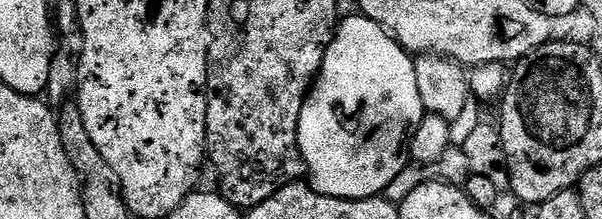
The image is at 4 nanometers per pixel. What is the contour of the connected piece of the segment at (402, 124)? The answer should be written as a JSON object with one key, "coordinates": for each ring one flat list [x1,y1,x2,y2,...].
{"coordinates":[[356,16,346,21,344,18,338,24,333,42,325,52,321,72,305,99,297,132,297,146,301,148,313,188,328,197,348,201,376,197,388,190,391,179,406,169,407,146,413,132,427,116,415,79,414,58,382,25,367,16]]}

